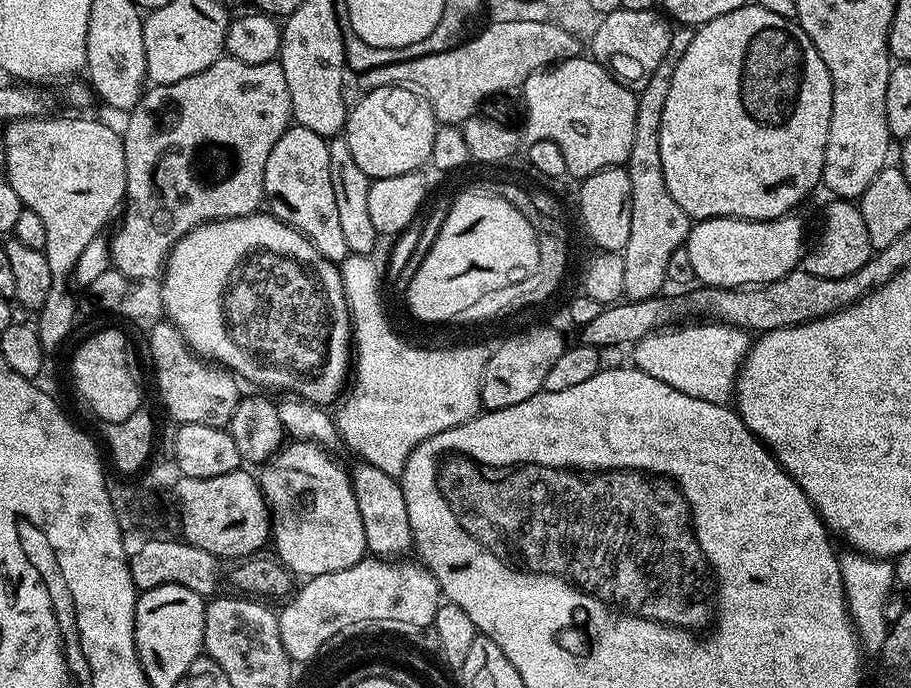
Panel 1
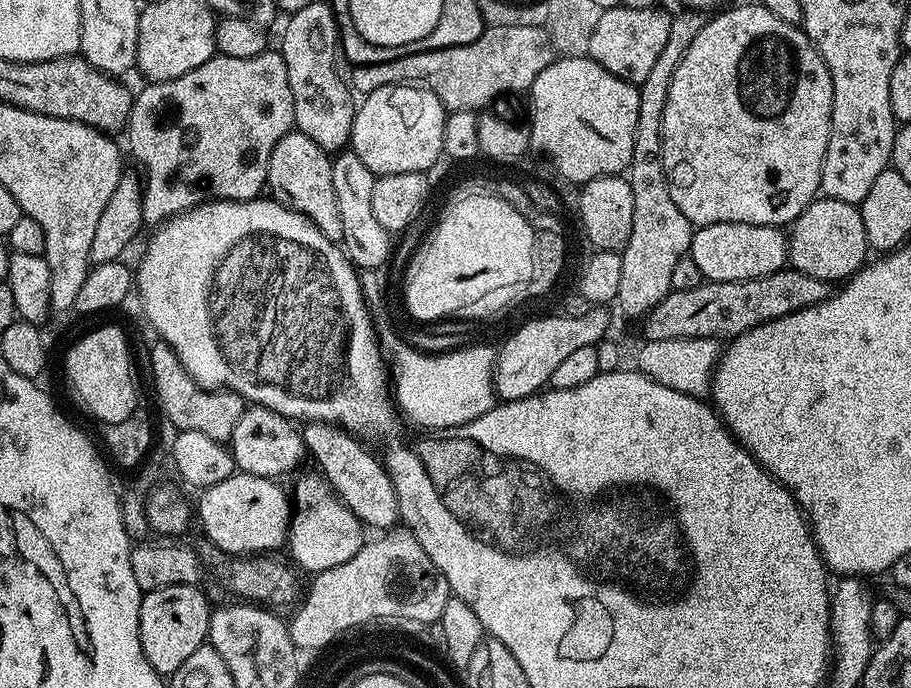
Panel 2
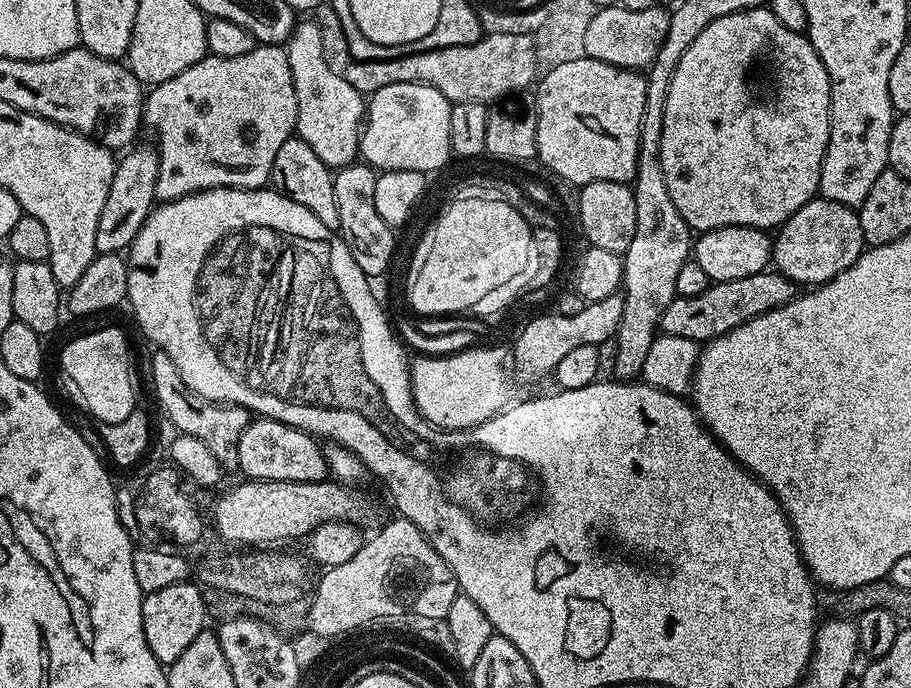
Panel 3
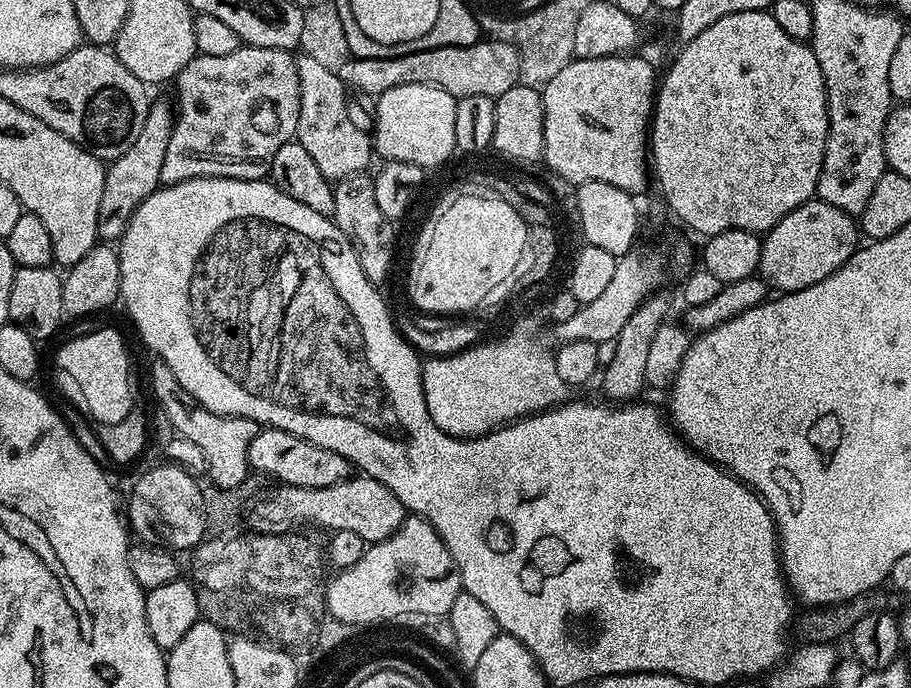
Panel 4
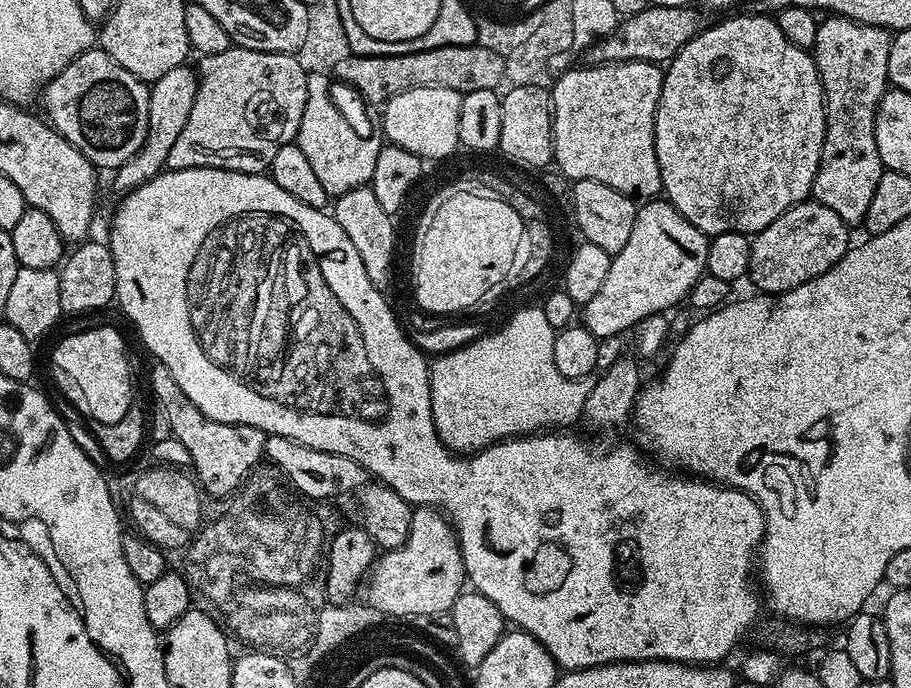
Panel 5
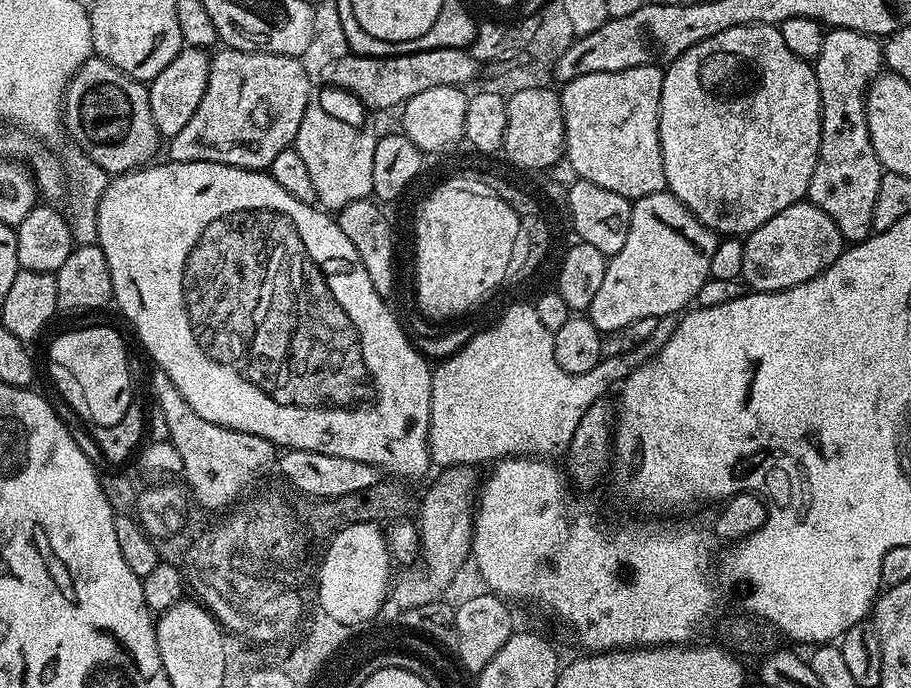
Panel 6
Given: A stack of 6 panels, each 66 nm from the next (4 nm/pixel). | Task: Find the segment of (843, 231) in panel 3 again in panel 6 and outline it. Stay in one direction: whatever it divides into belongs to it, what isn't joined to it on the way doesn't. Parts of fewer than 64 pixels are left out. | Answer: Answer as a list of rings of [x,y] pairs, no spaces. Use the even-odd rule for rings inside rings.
[[[807,199],[799,200],[794,206],[786,206],[779,214],[774,214],[770,222],[762,222],[758,230],[743,237],[742,270],[740,271],[743,283],[753,292],[781,292],[787,288],[798,286],[820,272],[825,272],[846,247],[844,236],[834,226],[830,214],[826,210],[818,210],[818,206],[809,204]]]

